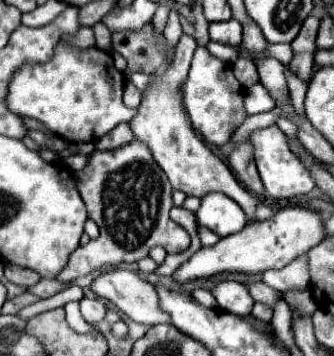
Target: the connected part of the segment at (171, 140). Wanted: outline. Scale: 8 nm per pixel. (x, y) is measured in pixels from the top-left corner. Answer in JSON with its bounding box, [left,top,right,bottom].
[129,35,257,219]

